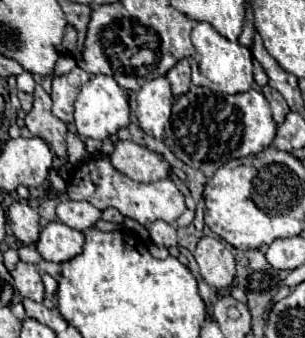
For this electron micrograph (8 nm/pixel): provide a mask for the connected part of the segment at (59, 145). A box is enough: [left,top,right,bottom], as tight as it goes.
[24,84,66,158]

